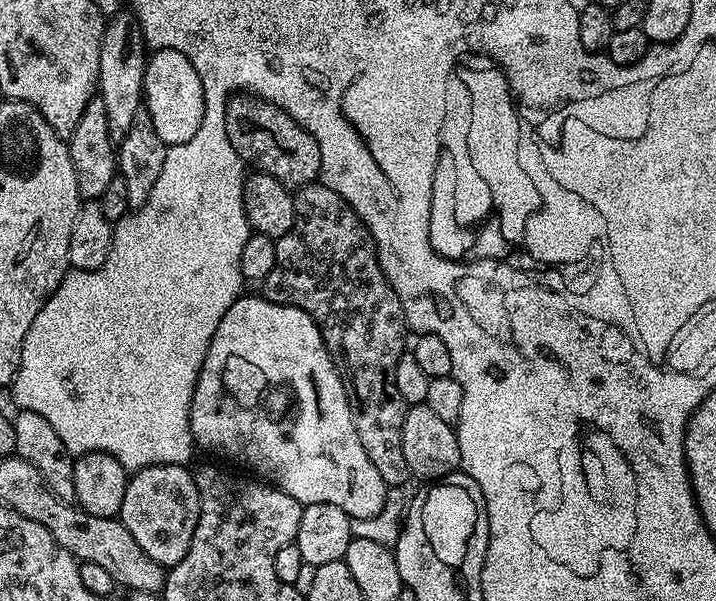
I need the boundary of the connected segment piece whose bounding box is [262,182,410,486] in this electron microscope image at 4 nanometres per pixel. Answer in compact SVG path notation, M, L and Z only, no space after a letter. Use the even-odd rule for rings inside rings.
M313 182L297 187L294 199L296 221L286 235L276 240L278 258L274 262L274 270L270 270L270 274L266 274L262 281L262 295L270 302L294 306L312 315L320 327L324 345L328 347L332 361L336 363L340 377L344 380L354 426L366 455L370 457L370 462L374 462L378 474L382 474L388 485L407 485L410 473L406 466L406 454L402 454L402 422L406 405L402 394L398 394L398 386L394 386L394 370L406 352L406 321L402 302L384 277L380 258L376 254L376 244L367 226L337 192L330 190L323 182Z

